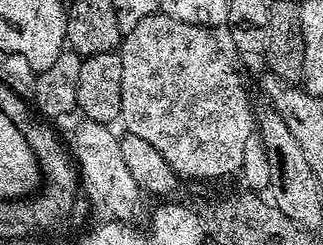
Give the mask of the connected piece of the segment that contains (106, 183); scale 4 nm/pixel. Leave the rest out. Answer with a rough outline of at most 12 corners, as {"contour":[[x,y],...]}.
{"contour":[[84,118],[71,143],[82,182],[121,223],[139,218],[143,193],[118,134]]}

